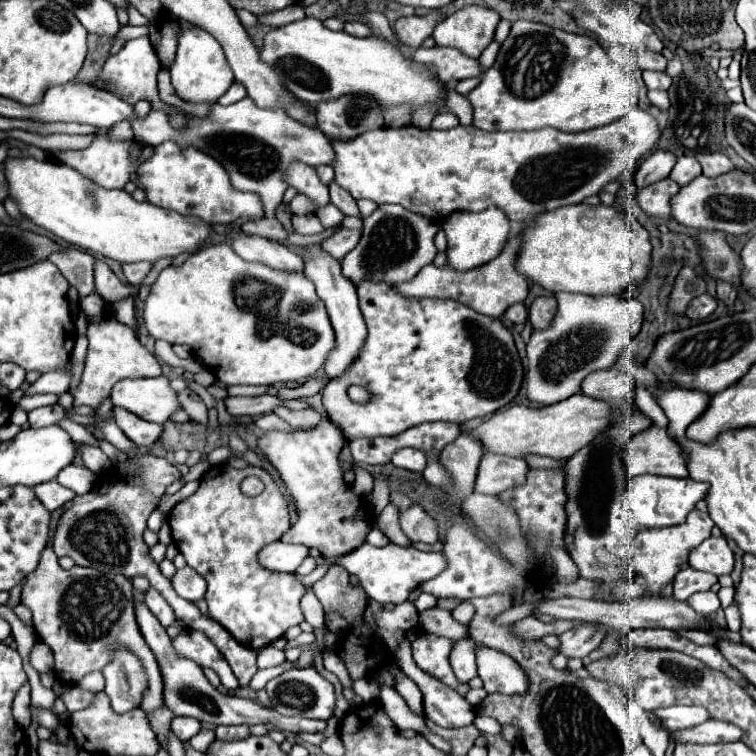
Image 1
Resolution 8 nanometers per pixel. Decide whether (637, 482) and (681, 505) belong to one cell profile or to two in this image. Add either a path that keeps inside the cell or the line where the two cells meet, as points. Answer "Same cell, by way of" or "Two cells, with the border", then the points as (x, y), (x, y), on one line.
Same cell, by way of (673, 485), (682, 499)

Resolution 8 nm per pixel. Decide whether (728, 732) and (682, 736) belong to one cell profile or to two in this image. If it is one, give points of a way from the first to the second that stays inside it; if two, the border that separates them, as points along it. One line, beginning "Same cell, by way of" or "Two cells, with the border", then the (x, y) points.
Same cell, by way of (704, 729)

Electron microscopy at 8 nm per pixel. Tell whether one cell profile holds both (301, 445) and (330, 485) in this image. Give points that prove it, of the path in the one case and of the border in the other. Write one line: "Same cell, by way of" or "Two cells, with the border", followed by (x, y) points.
Same cell, by way of (301, 468)

